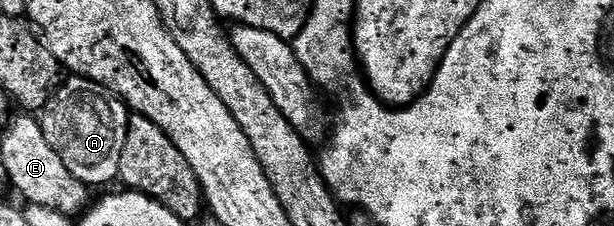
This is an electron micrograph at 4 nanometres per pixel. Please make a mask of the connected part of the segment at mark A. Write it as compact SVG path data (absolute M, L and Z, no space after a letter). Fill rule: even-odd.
M77 75L63 80L46 104L46 108L41 110L40 124L44 131L44 139L52 147L52 151L56 151L56 155L60 155L64 167L68 167L71 175L80 179L87 187L106 185L110 180L113 182L117 178L120 155L124 151L126 142L128 109L109 89Z

